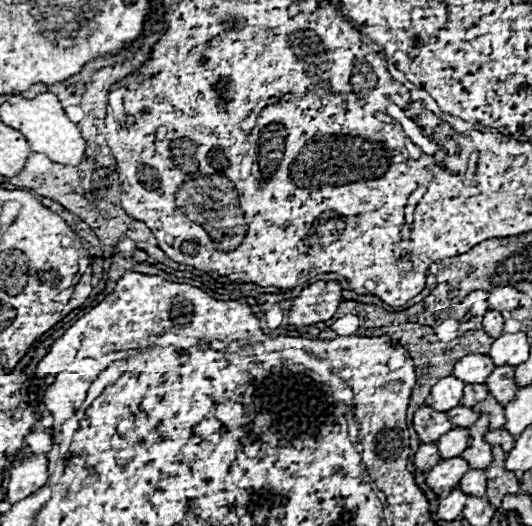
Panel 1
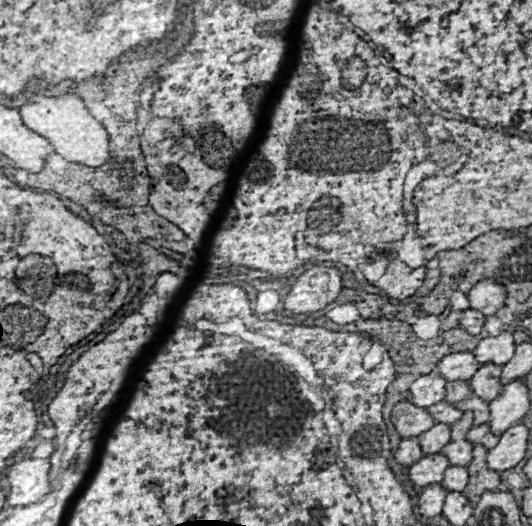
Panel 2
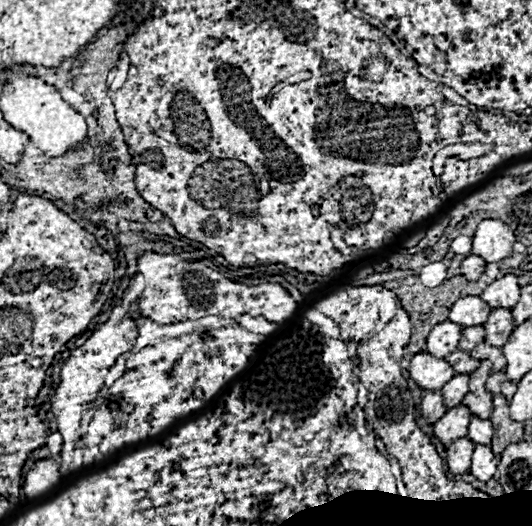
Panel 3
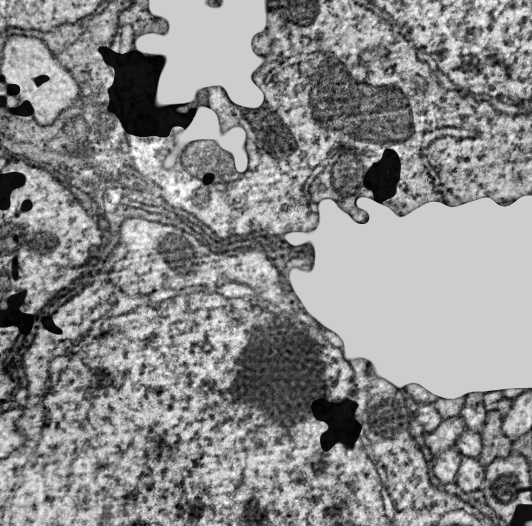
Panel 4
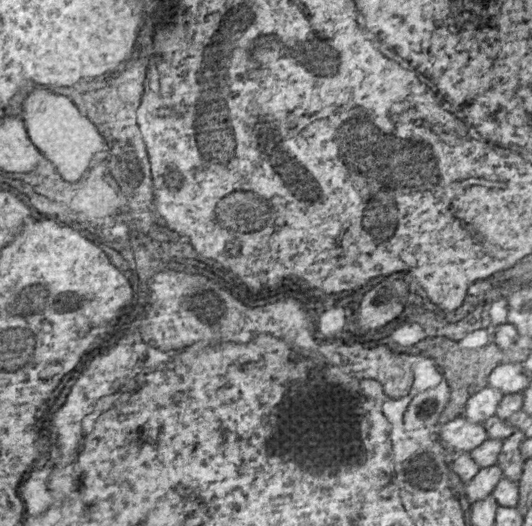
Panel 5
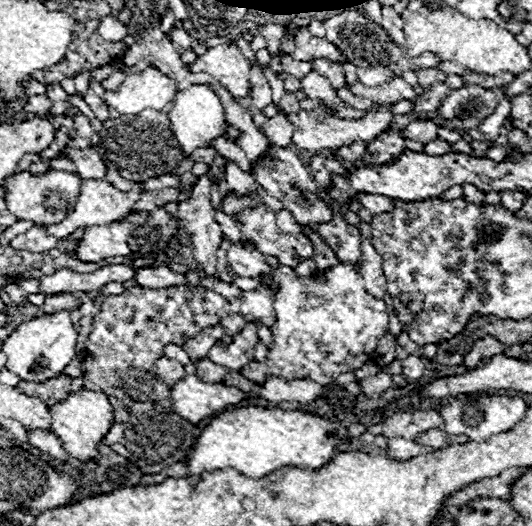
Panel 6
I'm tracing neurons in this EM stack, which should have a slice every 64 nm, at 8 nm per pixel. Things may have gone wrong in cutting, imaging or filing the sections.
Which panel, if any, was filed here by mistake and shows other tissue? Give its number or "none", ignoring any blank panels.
6

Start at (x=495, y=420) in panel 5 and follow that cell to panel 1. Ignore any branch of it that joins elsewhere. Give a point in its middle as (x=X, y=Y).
(x=464, y=417)

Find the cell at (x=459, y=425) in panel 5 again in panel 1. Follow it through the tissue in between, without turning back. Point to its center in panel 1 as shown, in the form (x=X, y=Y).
(x=430, y=426)

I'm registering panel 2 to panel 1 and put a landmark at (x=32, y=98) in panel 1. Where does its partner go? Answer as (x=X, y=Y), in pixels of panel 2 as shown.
(x=60, y=102)

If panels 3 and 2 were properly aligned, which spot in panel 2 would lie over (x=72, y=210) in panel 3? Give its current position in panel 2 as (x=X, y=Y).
(x=82, y=214)

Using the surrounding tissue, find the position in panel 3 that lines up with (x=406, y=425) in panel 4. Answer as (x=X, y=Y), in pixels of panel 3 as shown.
(x=415, y=412)

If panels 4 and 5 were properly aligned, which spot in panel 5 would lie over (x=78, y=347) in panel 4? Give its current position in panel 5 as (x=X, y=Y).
(x=112, y=404)

